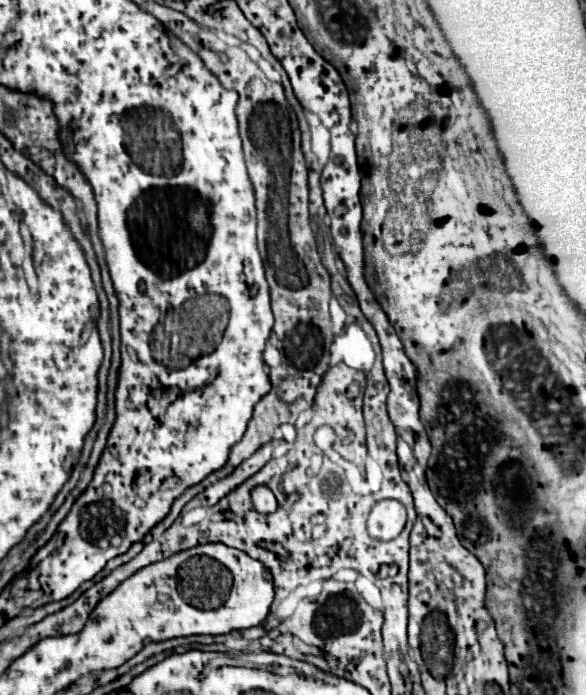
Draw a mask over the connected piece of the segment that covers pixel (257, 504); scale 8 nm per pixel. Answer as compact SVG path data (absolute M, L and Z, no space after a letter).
M256 487L252 491L252 503L254 503L254 509L262 515L274 513L278 509L278 501L268 487Z

